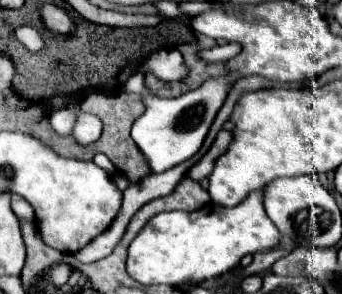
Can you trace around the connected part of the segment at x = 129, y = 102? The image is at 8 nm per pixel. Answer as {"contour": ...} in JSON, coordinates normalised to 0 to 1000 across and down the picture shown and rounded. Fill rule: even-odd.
{"contour":[[[272,313],[243,340],[243,381],[289,395],[301,415],[301,463],[278,483],[278,517],[313,524],[325,537],[325,551],[336,558],[336,571],[365,585],[383,619],[401,619],[430,585],[442,585],[424,531],[406,517],[406,503],[395,497],[395,483],[377,456],[383,422],[395,415],[395,347],[412,347],[412,327],[406,320],[371,320],[371,313],[360,313],[348,327],[307,327],[307,320]]]}

